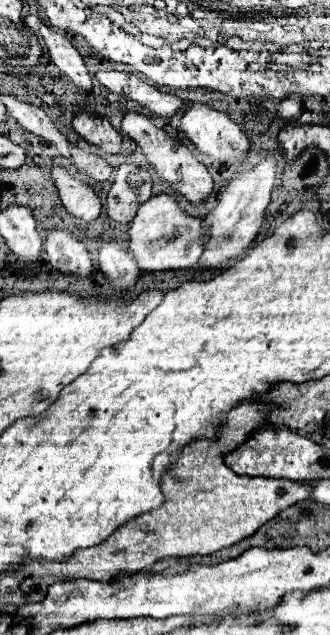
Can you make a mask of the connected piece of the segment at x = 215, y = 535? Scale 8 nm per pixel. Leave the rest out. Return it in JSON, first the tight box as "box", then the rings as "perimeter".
{"box":[27,402,309,592],"perimeter":[[[247,402],[229,410],[225,416],[223,430],[219,430],[213,440],[195,438],[193,442],[181,448],[181,452],[177,454],[177,462],[173,462],[173,468],[169,468],[161,478],[161,492],[165,496],[165,502],[157,510],[139,514],[137,518],[119,526],[101,544],[91,548],[79,548],[67,560],[27,560],[27,586],[45,592],[49,584],[67,578],[109,582],[121,570],[143,570],[167,556],[213,554],[251,536],[279,510],[295,502],[309,500],[309,488],[303,482],[239,476],[229,470],[223,462],[223,454],[237,448],[249,438],[253,430],[259,428],[259,424],[263,424],[263,418],[269,408],[271,406],[267,404]]]}

